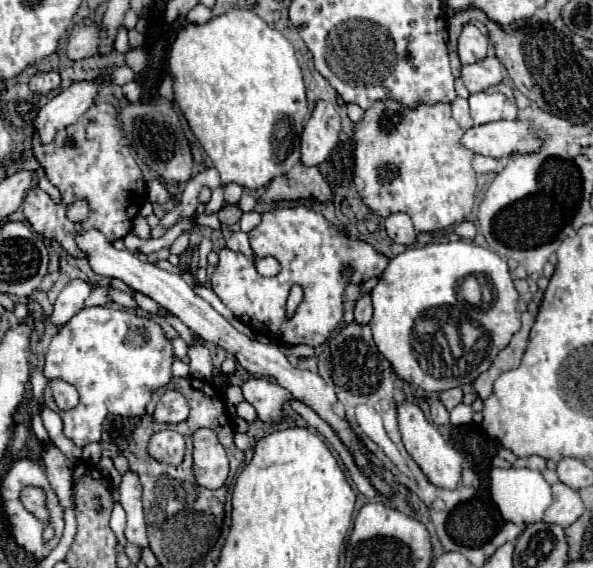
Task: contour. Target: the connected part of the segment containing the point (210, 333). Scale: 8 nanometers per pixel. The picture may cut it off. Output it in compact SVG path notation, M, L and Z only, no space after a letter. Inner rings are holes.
M89 229L89 231L77 233L77 235L75 235L75 243L77 243L79 251L87 257L89 267L91 267L95 273L99 273L99 275L103 275L103 277L109 277L109 279L111 279L111 277L117 277L117 279L125 281L131 289L135 289L135 291L139 291L139 293L143 293L143 295L155 299L161 307L169 309L169 311L171 311L175 317L179 317L197 337L201 337L201 339L207 341L207 343L215 343L215 345L223 347L225 351L233 353L235 359L237 359L237 363L239 363L241 367L245 367L251 375L273 377L281 387L289 389L289 391L295 395L295 399L299 399L299 401L303 401L305 405L309 405L321 419L325 419L325 421L337 431L337 435L341 437L341 441L353 451L357 465L363 467L363 469L365 469L365 475L375 483L377 491L387 493L387 495L391 493L391 487L389 487L385 481L381 481L381 479L369 469L369 459L367 459L365 451L361 449L361 445L359 445L359 443L353 443L355 433L353 433L351 425L349 425L345 419L341 419L341 417L337 417L337 415L333 413L333 403L335 403L335 399L337 399L337 397L335 397L335 391L333 391L333 387L329 387L329 385L323 381L323 377L321 377L319 373L311 373L311 371L297 369L297 367L293 367L293 365L287 361L285 353L283 353L277 345L263 345L263 343L259 343L259 341L255 341L255 339L251 339L251 337L239 333L239 331L237 331L231 323L227 323L227 321L225 321L207 301L203 301L201 297L197 297L195 291L193 291L193 287L187 285L179 275L169 273L169 271L163 271L163 269L155 267L153 263L143 263L143 261L139 261L129 249L115 249L113 243L109 243L107 237L105 237L101 231Z

